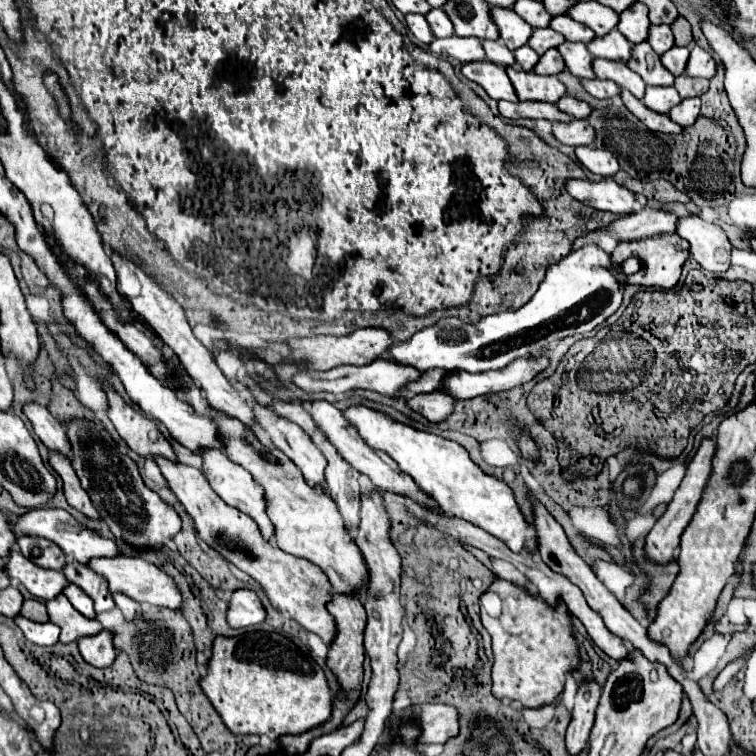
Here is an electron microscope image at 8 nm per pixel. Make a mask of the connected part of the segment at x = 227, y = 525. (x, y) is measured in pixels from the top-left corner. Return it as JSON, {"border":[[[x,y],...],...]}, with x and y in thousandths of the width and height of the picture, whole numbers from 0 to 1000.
{"border":[[[204,603],[214,630],[220,632],[225,648],[233,653],[233,659],[241,664],[246,677],[257,688],[259,709],[275,720],[280,728],[294,733],[302,743],[331,759],[352,783],[357,796],[370,807],[381,810],[399,831],[407,836],[421,839],[429,852],[439,852],[444,841],[444,820],[431,807],[431,799],[439,794],[439,778],[434,770],[434,762],[407,741],[384,735],[373,730],[368,722],[360,722],[347,712],[341,704],[341,693],[331,688],[323,677],[317,677],[310,669],[302,669],[280,646],[267,622],[254,619],[249,614],[222,608],[217,603]]]}

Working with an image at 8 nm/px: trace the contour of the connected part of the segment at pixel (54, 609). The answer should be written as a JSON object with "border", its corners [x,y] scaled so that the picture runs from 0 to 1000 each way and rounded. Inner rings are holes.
{"border":[[[79,786],[71,794],[63,794],[61,802],[63,802],[66,823],[77,825],[82,833],[79,849],[101,849],[108,841],[124,841],[138,833],[130,820],[116,820],[103,807],[98,807],[98,802],[90,796],[85,786]]]}

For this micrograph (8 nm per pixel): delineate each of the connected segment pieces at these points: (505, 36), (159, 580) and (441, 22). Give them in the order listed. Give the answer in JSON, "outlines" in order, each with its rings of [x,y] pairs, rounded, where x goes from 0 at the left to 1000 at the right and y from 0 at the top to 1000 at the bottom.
{"outlines":[[[[651,11],[651,24],[661,40],[661,56],[675,66],[693,61],[706,42],[706,37],[677,16],[677,11]]],[[[169,735],[127,738],[127,741],[119,741],[116,749],[143,767],[143,775],[148,783],[161,783],[180,796],[198,796],[204,802],[214,802],[214,804],[225,804],[225,807],[241,804],[241,786],[238,786],[233,770],[217,754],[212,754],[209,749],[204,749],[188,738],[169,738]]],[[[574,11],[563,19],[563,26],[574,42],[577,50],[590,50],[590,48],[598,48],[601,45],[601,34],[595,29],[595,24],[590,21],[590,16],[585,11]]]]}

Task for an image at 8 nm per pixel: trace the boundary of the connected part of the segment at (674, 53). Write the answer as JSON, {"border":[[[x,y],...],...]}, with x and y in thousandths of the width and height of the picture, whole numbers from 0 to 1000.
{"border":[[[892,61],[892,63],[886,63],[873,79],[876,79],[876,85],[881,87],[881,93],[886,93],[892,101],[902,101],[902,98],[905,98],[905,90],[907,90],[910,74],[913,74],[913,66],[910,66],[910,63]]]}

